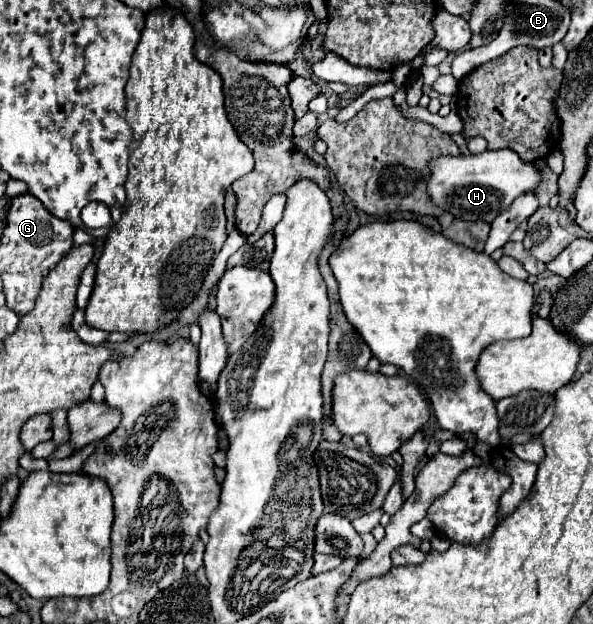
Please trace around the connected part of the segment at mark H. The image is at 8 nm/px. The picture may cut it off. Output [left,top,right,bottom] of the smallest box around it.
[428,150,540,222]

